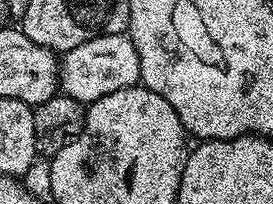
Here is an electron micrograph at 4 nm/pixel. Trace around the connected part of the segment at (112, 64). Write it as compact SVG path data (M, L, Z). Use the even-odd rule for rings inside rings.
M127 33L99 34L86 44L78 44L78 48L63 51L59 63L59 89L85 104L94 103L102 96L110 96L110 92L118 92L140 82L138 48L134 48Z

